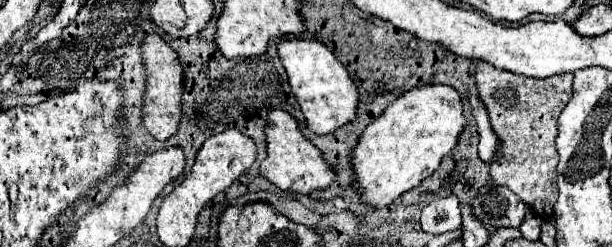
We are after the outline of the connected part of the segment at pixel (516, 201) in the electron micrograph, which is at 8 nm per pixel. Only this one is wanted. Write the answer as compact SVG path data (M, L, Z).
M485 185L473 199L473 215L487 227L519 227L527 215L527 203L511 189L499 185Z

